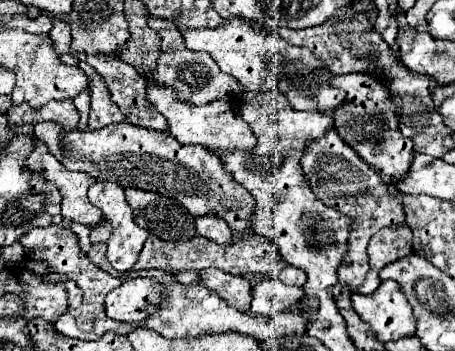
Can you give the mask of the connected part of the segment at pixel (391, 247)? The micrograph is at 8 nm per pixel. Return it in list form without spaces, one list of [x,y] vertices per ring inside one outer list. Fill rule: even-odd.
[[[408,226],[402,228],[382,228],[368,244],[368,260],[370,270],[366,274],[364,284],[360,284],[354,292],[356,294],[372,294],[381,280],[379,272],[388,264],[408,256],[412,252],[412,230]]]

